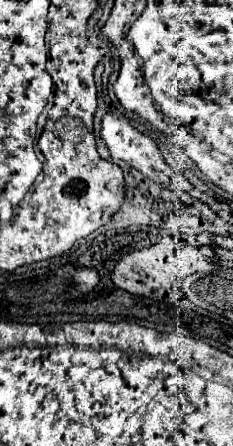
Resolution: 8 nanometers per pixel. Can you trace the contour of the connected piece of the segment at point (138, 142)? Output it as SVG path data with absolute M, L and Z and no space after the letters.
M106 114L102 118L102 130L100 130L99 135L102 136L102 140L108 146L112 162L116 163L117 160L124 160L126 164L140 170L145 177L162 184L162 186L170 186L170 179L174 181L174 170L164 162L162 152L158 150L158 144L148 134L144 134L144 132L136 130L134 126L130 126L130 122L126 118L116 118L112 114Z

